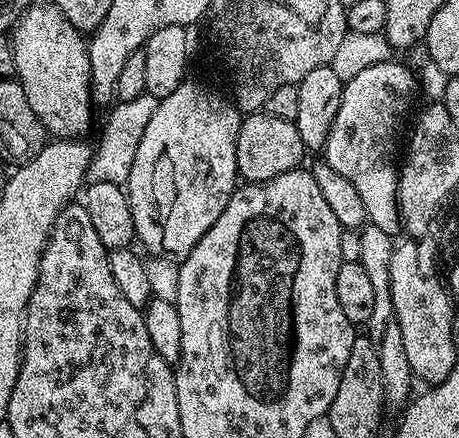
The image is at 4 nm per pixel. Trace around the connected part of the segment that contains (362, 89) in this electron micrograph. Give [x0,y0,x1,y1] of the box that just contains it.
[324,60,418,236]

